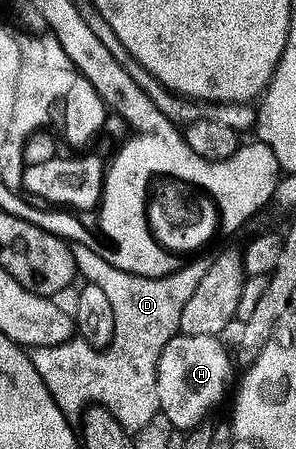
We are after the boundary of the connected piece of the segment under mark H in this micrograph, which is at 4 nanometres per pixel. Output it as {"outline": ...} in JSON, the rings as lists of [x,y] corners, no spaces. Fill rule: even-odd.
{"outline":[[[175,334],[163,347],[156,380],[159,410],[175,430],[188,433],[199,427],[226,398],[227,387],[231,384],[231,356],[221,341],[219,336]]]}

